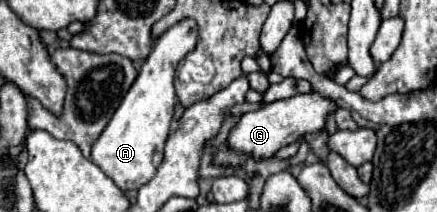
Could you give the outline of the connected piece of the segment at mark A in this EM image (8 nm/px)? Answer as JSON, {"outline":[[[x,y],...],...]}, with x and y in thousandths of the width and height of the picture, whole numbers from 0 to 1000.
{"outline":[[[432,85],[405,104],[368,179],[359,179],[300,425],[286,443],[259,557],[213,679],[208,755],[263,858],[272,896],[281,906],[318,896],[355,830],[373,755],[373,698],[387,642],[387,575],[396,557],[396,509],[405,481],[396,415],[400,330],[405,302],[419,283],[419,264],[446,226],[446,208],[451,208],[451,123]]]}

